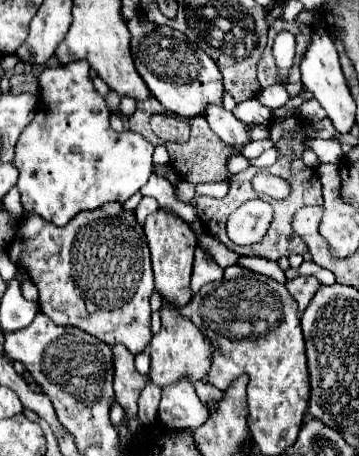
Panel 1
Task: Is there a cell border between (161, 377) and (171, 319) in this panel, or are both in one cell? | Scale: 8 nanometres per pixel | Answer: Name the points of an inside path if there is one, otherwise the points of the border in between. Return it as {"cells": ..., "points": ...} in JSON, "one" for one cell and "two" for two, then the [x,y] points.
{"cells":"one","points":[[157,377],[168,337]]}

